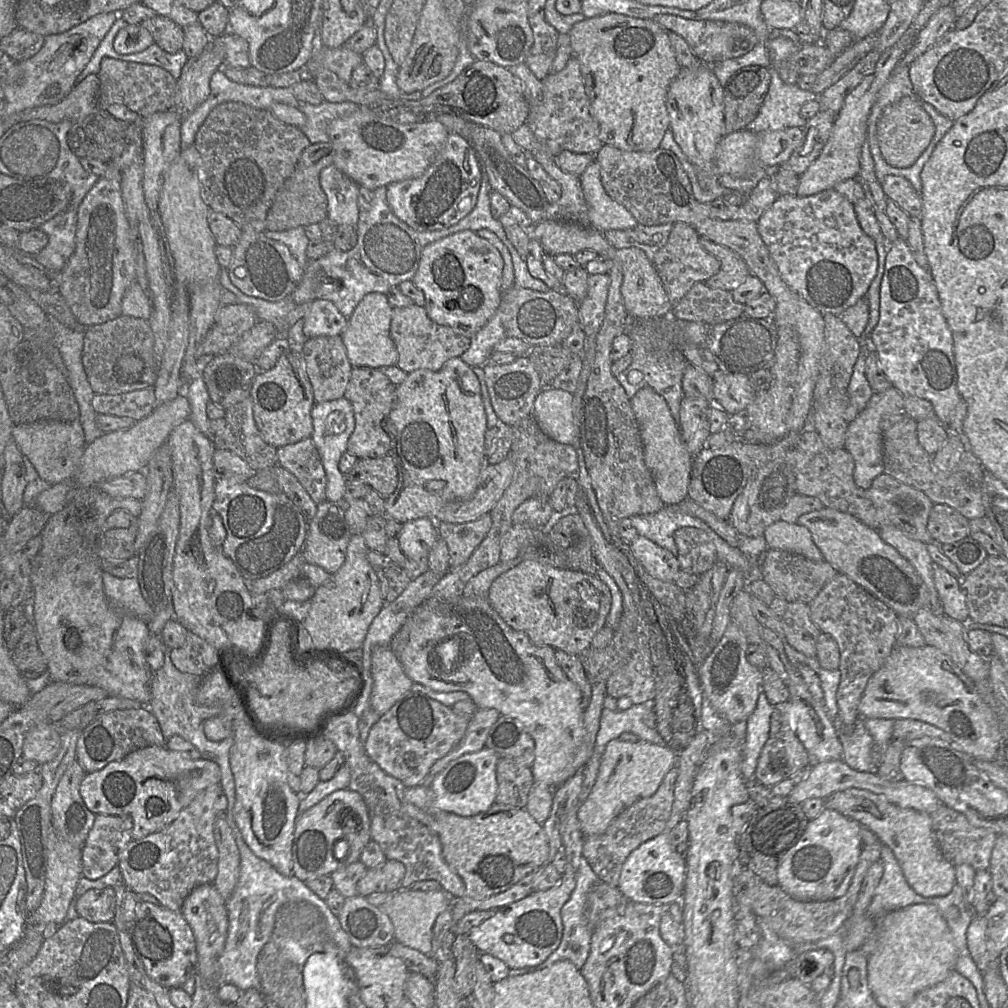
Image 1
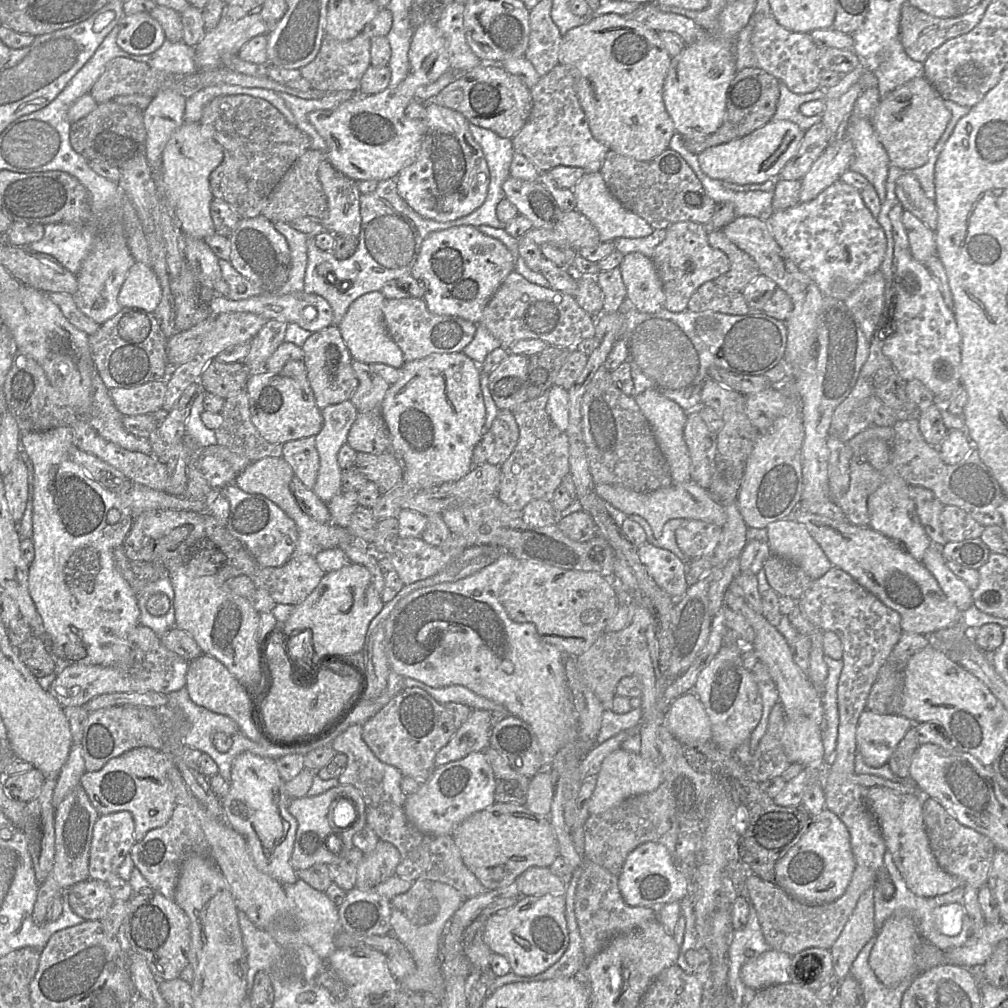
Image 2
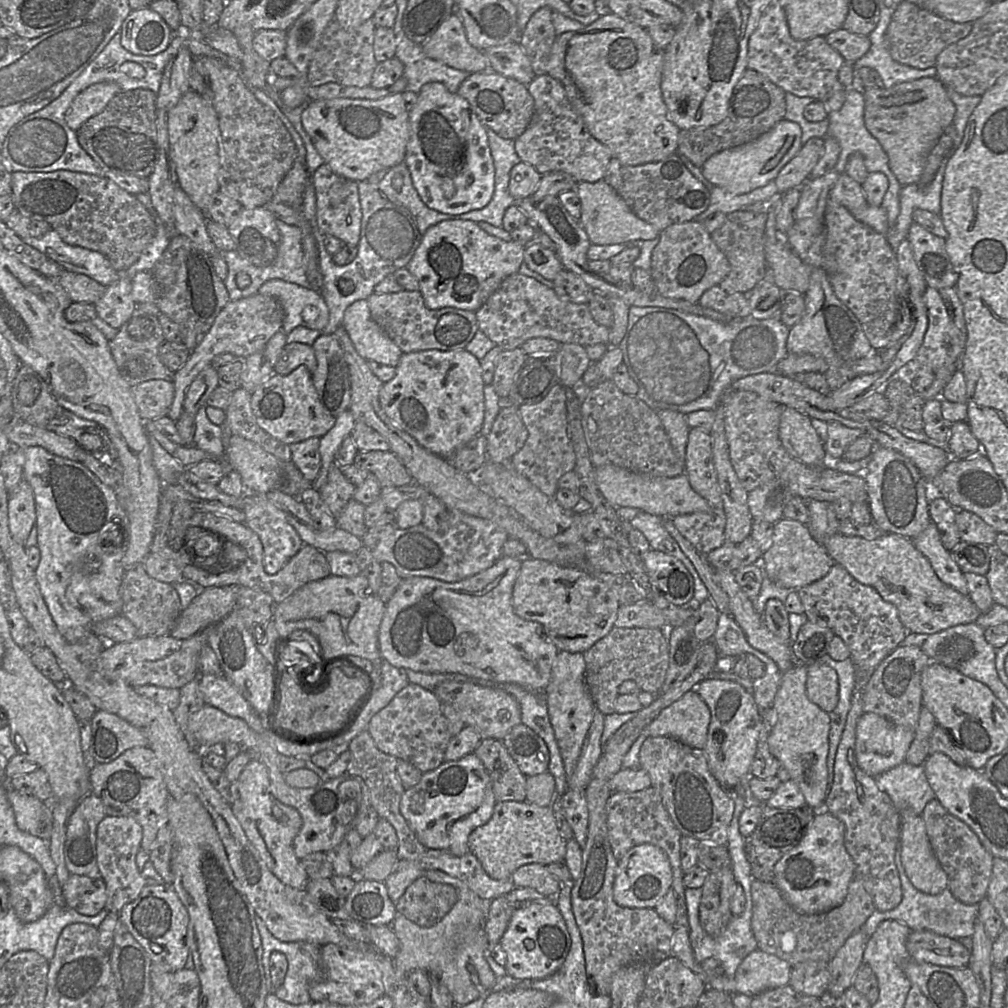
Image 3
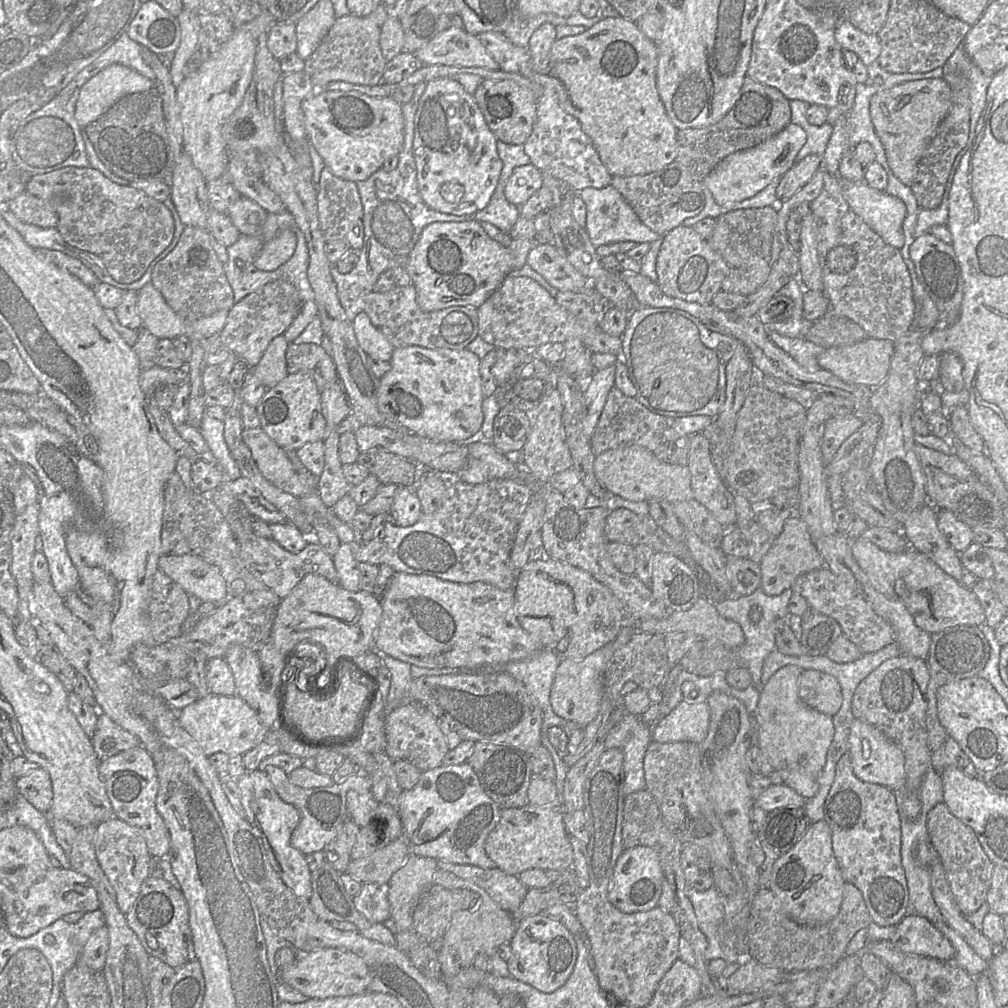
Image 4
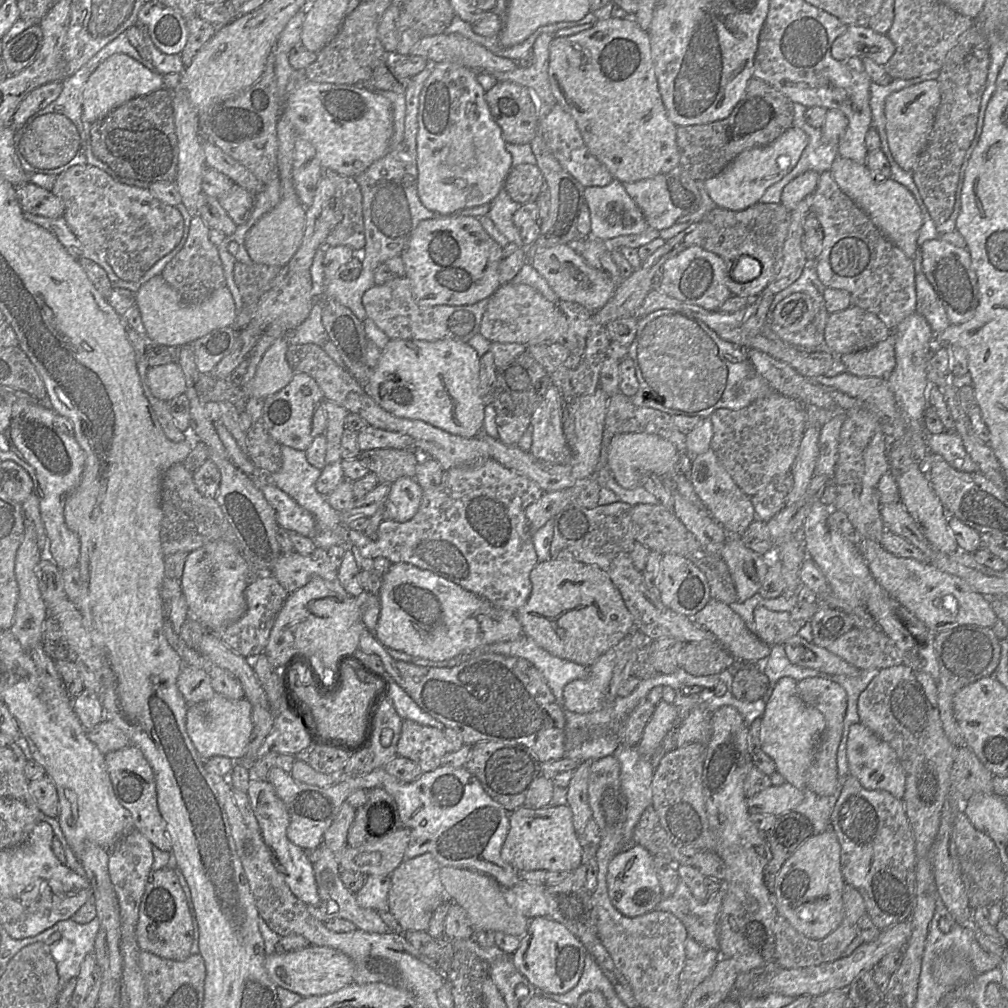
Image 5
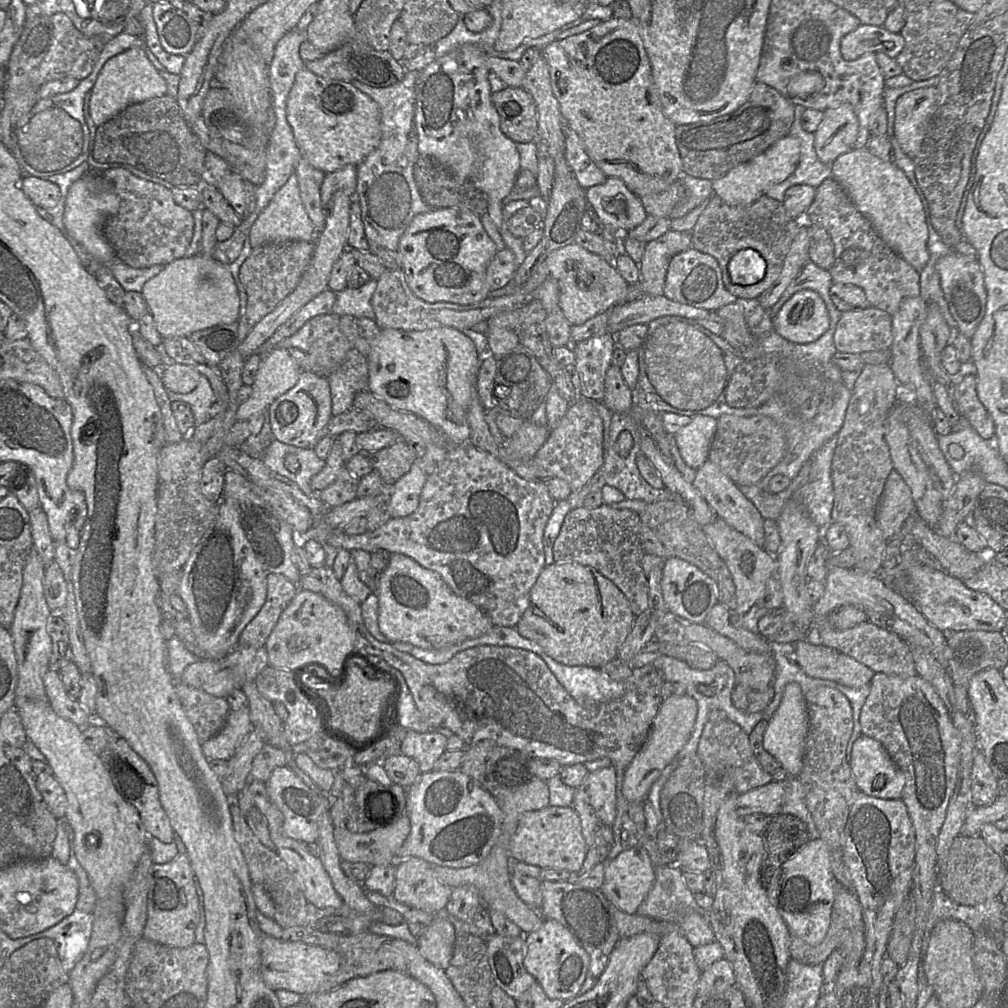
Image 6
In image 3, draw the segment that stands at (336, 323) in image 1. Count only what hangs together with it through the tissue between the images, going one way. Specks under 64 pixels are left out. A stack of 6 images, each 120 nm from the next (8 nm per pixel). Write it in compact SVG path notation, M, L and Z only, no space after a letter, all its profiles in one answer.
M273 279L264 283L258 293L281 302L285 313L282 330L286 335L299 326L323 331L329 322L329 308L318 290Z

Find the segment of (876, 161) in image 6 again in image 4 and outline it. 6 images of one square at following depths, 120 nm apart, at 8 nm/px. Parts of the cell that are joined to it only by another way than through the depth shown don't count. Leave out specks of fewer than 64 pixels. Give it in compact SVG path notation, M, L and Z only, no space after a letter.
M840 179L839 183L850 208L886 243L901 249L905 243L905 203L885 191L870 187L865 181L851 182Z

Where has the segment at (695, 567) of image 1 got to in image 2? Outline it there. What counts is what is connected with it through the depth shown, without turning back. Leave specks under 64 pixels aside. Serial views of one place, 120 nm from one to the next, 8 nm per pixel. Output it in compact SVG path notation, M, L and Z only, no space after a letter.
M683 519L676 529L676 543L689 559L711 557L722 536L723 527L701 520Z

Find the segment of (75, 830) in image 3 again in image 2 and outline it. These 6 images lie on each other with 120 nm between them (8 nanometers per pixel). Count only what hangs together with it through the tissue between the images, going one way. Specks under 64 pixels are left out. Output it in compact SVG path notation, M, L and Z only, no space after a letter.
M81 785L71 790L54 811L55 860L48 877L40 884L33 909L33 920L42 925L46 922L49 905L57 895L62 895L74 884L89 879L89 856L93 827L100 814L91 804Z

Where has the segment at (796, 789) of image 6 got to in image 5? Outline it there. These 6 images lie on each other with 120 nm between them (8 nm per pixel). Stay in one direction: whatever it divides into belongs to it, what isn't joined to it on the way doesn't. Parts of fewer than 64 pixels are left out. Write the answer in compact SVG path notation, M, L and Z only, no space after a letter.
M803 789L804 799L795 812L807 817L813 826L813 834L821 834L830 828L830 817L840 790L831 796L819 796L812 790Z

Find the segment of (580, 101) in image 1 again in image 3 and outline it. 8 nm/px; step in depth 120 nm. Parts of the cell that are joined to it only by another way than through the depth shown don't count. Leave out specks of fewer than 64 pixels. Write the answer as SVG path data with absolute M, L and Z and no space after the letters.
M546 73L536 76L529 83L528 90L534 99L533 118L524 133L514 140L515 151L521 161L533 166L541 175L564 172L571 176L576 184L581 182L594 183L604 180L612 158L611 152L589 133L582 117L569 103L561 82Z

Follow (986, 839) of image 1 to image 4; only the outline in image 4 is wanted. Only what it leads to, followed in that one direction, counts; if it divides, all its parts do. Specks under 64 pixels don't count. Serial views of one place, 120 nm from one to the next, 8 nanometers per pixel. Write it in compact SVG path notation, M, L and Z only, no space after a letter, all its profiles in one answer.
M943 802L933 807L927 816L929 839L940 856L953 897L965 916L987 903L994 863L983 850L975 832L955 817Z

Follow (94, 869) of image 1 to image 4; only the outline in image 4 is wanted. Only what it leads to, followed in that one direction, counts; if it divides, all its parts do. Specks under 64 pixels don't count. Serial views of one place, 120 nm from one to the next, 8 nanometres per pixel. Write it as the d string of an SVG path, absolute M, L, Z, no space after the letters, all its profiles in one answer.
M113 816L97 825L94 846L98 862L109 879L115 893L117 905L127 914L137 900L143 882L151 875L150 857L144 831Z

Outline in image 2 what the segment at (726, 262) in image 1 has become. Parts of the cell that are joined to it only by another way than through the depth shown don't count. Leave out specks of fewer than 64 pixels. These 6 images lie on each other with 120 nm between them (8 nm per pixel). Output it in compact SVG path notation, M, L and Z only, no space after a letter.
M708 229L707 241L711 247L725 253L729 260L729 270L712 281L717 286L742 291L761 275L754 259L731 242L722 229Z

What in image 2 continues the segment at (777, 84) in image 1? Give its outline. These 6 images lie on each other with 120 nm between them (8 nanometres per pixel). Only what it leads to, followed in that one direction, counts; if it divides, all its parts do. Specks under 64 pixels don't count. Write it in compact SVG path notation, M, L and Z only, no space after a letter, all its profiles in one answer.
M779 82L779 98L771 121L790 121L802 131L806 131L814 124L822 122L822 115L807 117L799 111L801 104L814 100L825 100L823 89L817 89L805 94L796 94L791 92L783 82Z

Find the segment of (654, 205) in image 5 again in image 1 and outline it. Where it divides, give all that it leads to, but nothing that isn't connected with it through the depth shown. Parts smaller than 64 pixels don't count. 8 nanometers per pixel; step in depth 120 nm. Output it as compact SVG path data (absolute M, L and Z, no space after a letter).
M604 144L596 153L595 161L600 166L601 182L607 194L622 204L638 223L646 226L677 222L693 226L708 218L757 222L778 197L772 178L765 176L740 206L728 206L722 197L707 203L699 202L693 195L690 180L679 159L667 149L626 151Z

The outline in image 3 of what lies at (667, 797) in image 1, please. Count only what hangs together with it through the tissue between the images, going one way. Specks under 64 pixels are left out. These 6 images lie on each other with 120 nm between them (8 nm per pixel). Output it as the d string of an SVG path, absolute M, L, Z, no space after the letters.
M652 786L637 792L614 792L606 803L607 833L613 855L619 861L626 852L640 844L653 844L667 855L673 874L672 889L676 896L677 913L675 926L688 928L688 911L685 886L680 861L681 833L665 809L659 792Z

